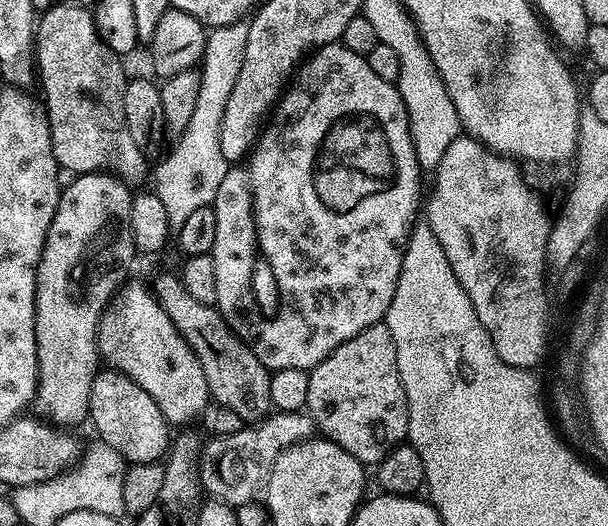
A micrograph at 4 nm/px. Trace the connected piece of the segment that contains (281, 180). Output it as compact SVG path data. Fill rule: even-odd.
M339 41L327 43L305 58L294 82L285 90L261 130L250 155L251 163L248 183L236 169L228 170L214 202L217 229L210 254L218 280L216 307L228 322L230 330L250 348L254 357L258 357L269 372L278 369L309 372L330 357L338 345L350 341L350 337L362 333L362 329L381 322L388 314L390 301L394 301L394 289L398 289L398 273L402 273L402 257L408 235L418 219L416 202L420 199L422 174L408 132L408 114L399 87L376 76L365 56L346 49ZM346 113L362 113L360 119L368 119L364 133L368 135L366 157L360 157L356 165L358 169L364 169L356 171L356 187L364 189L366 183L366 191L346 193L344 203L334 203L334 213L328 213L322 205L314 205L310 163L328 125ZM253 233L260 244L268 241L270 255L276 253L272 247L278 249L280 243L282 247L288 247L290 251L286 251L286 255L292 255L298 261L296 271L226 271L230 247L240 243L241 234L251 238Z

